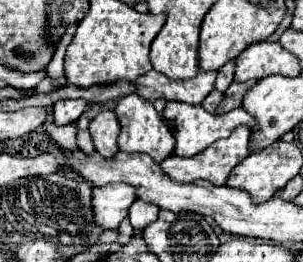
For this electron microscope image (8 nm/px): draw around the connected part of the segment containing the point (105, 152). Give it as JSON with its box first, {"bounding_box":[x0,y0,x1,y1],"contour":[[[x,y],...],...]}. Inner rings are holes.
{"bounding_box":[88,111,120,159],"contour":[[[100,111],[88,127],[90,135],[92,135],[92,143],[96,147],[98,153],[102,153],[102,157],[110,159],[118,153],[116,149],[116,137],[120,133],[120,125],[118,119],[112,111]]]}

